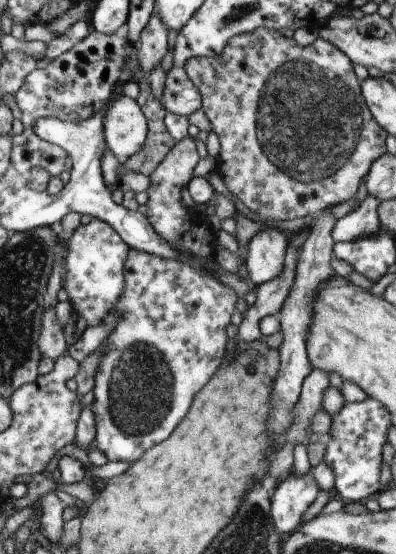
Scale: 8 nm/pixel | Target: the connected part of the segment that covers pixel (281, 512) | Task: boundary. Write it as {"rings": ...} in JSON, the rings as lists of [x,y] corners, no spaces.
{"rings":[[[289,473],[271,493],[269,516],[277,534],[289,534],[299,527],[299,518],[315,500],[319,487],[308,473]]]}

